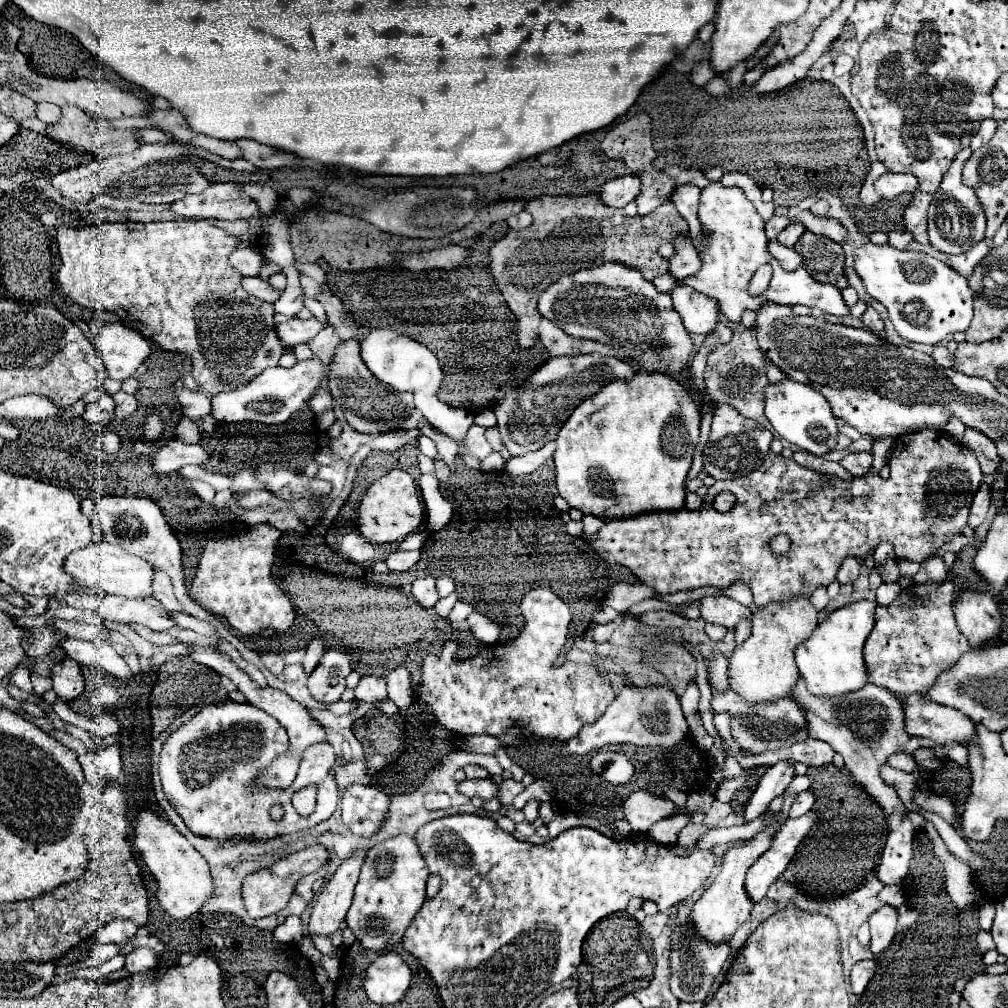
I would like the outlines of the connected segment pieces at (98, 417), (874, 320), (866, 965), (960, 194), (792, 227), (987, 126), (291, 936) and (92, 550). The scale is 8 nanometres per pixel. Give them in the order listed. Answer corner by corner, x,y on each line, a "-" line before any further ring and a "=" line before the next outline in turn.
105,393
97,403
87,407
83,417
89,423
101,423
101,421
103,423
111,423
115,419
115,401
113,401
113,397
=
867,307
867,311
863,313
861,319
863,319
863,323
865,323
871,331
875,331
877,335
883,337
883,333
881,333
881,331
883,331
883,319
881,319
881,315
879,315
873,307
=
867,959
867,961
857,961
851,969
851,989
855,995
861,995
871,979
871,975
875,973
875,961
=
961,149
955,157
955,161
951,163
951,169
945,173
939,191
935,193
935,199
929,205
929,241
931,245
941,251
941,253
951,253
951,255
959,255
965,253
967,249
971,249
977,241
983,239
985,235
985,213
981,209
981,203
975,195
975,191
971,187
965,187
961,183
961,169
967,161
967,155
971,155
973,151
=
793,221
793,223
789,223
781,233
779,233
779,237
777,237
777,241
781,243
781,245
785,245
785,247
793,247
799,239
801,239
801,235
805,233
805,227
803,227
803,223
799,223
799,221
=
985,119
981,121
981,127
979,131
971,137
971,149
979,149
981,145
985,145
987,141
991,141
991,137
995,135
995,129
997,129
997,121
995,119
=
291,915
285,919
283,925
279,925
275,931
273,931
273,937
275,941
281,941
281,943
295,943
299,941
303,935
303,927
301,927
301,919
=
91,543
83,549
73,551
65,561
65,571
71,575
71,579
79,585
101,589
111,595
123,595
123,597
149,597
151,595
151,579
153,579
153,567
123,551
119,545
111,543

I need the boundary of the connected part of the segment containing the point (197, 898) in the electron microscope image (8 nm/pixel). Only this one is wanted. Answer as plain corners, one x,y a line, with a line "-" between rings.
143,809
135,825
133,841
135,851
143,855
147,869
157,879
157,899
163,905
163,909
175,919
185,919
189,915
201,913
203,905
213,895
213,877
203,855
177,831
177,827
161,821
157,815

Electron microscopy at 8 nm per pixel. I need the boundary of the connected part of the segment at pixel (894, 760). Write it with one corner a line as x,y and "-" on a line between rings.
895,753
895,757
891,757
891,761
887,761
891,767
901,769
901,771
915,771
917,769
917,761
913,755
907,753

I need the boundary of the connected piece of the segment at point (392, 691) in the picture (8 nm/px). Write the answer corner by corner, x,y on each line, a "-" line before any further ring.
391,675
387,677
387,693
389,699
399,707
399,709
407,709
413,703
413,689
411,689
411,681
409,675

